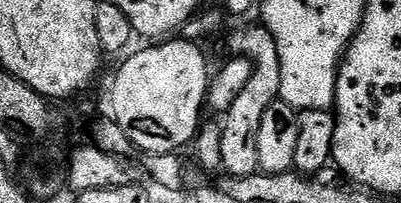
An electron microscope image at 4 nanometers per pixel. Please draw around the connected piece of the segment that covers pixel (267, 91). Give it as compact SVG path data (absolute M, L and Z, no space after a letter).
M265 27L258 29L242 29L230 37L230 53L246 57L254 65L254 74L248 79L248 87L240 91L236 103L224 114L221 122L222 138L220 139L220 159L222 169L229 176L243 177L259 172L256 159L256 131L260 131L260 118L273 101L279 100L280 91L280 55L276 47L276 39Z

